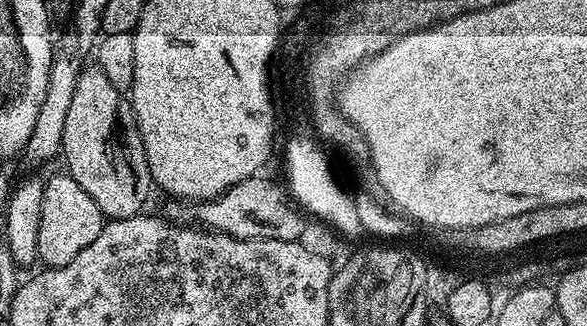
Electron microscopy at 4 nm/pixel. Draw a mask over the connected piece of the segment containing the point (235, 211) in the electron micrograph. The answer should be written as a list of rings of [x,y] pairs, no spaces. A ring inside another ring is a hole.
[[[257,176],[234,184],[226,192],[208,202],[187,203],[183,200],[168,200],[162,210],[163,217],[177,224],[195,224],[200,228],[229,234],[235,238],[254,240],[255,238],[273,238],[274,240],[297,241],[302,236],[306,223],[306,214],[292,200],[289,191],[272,178]]]

